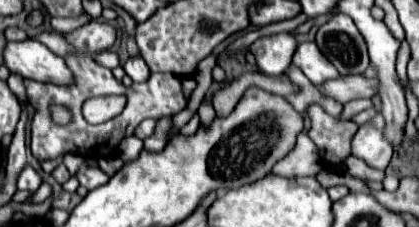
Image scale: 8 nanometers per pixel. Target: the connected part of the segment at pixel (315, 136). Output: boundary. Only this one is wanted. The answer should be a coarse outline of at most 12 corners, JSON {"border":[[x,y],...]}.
{"border":[[309,105],[309,137],[323,165],[351,155],[357,125]]}

